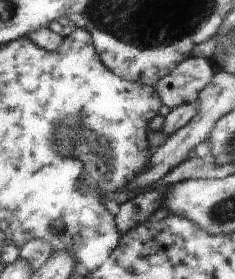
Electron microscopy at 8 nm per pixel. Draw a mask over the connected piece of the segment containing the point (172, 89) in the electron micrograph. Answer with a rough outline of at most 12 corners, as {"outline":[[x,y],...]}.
{"outline":[[207,58],[182,60],[156,84],[162,104],[195,101],[212,81]]}

